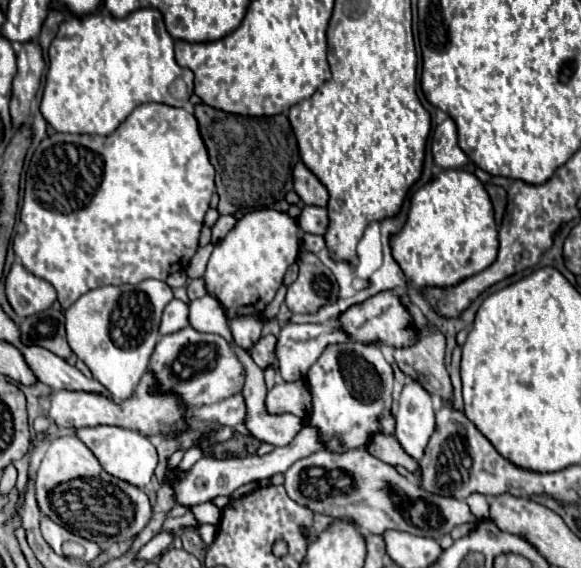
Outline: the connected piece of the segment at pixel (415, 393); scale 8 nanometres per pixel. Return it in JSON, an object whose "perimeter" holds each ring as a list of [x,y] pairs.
{"perimeter":[[[407,379],[395,409],[397,439],[415,459],[423,457],[427,441],[435,431],[435,413],[431,395],[415,381]]]}

